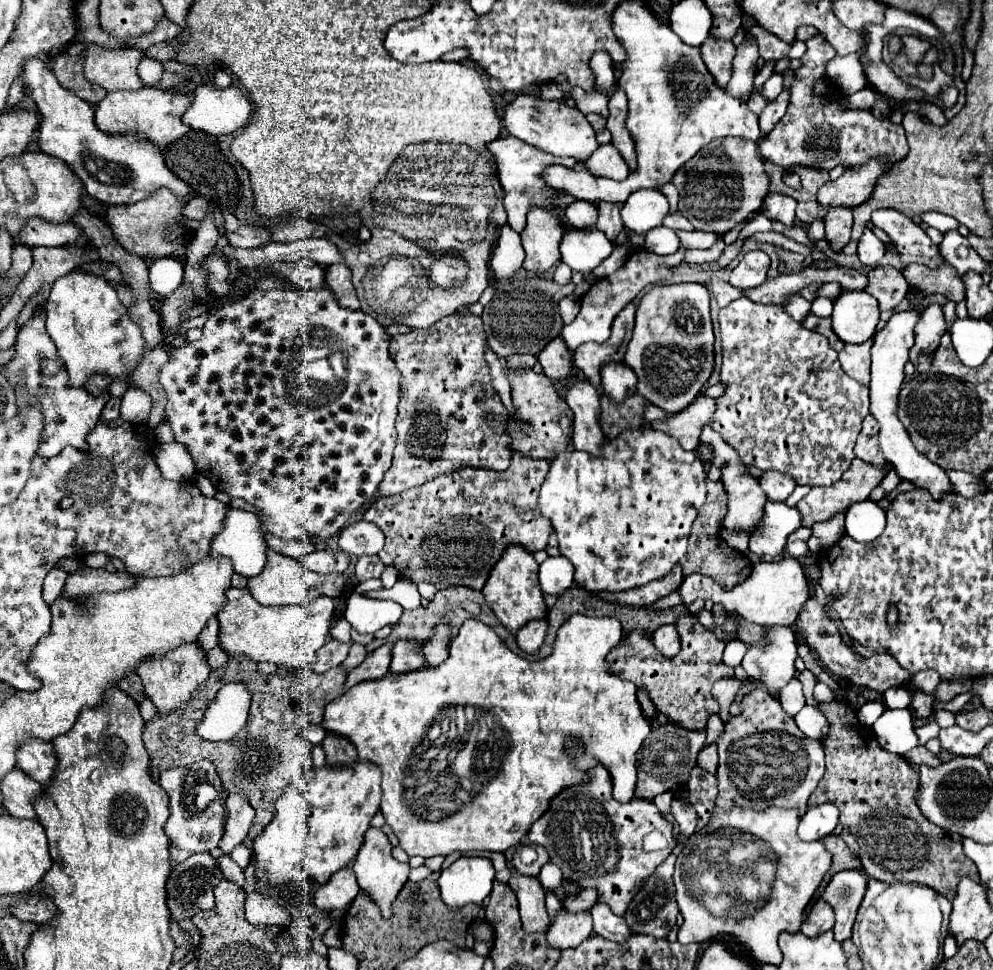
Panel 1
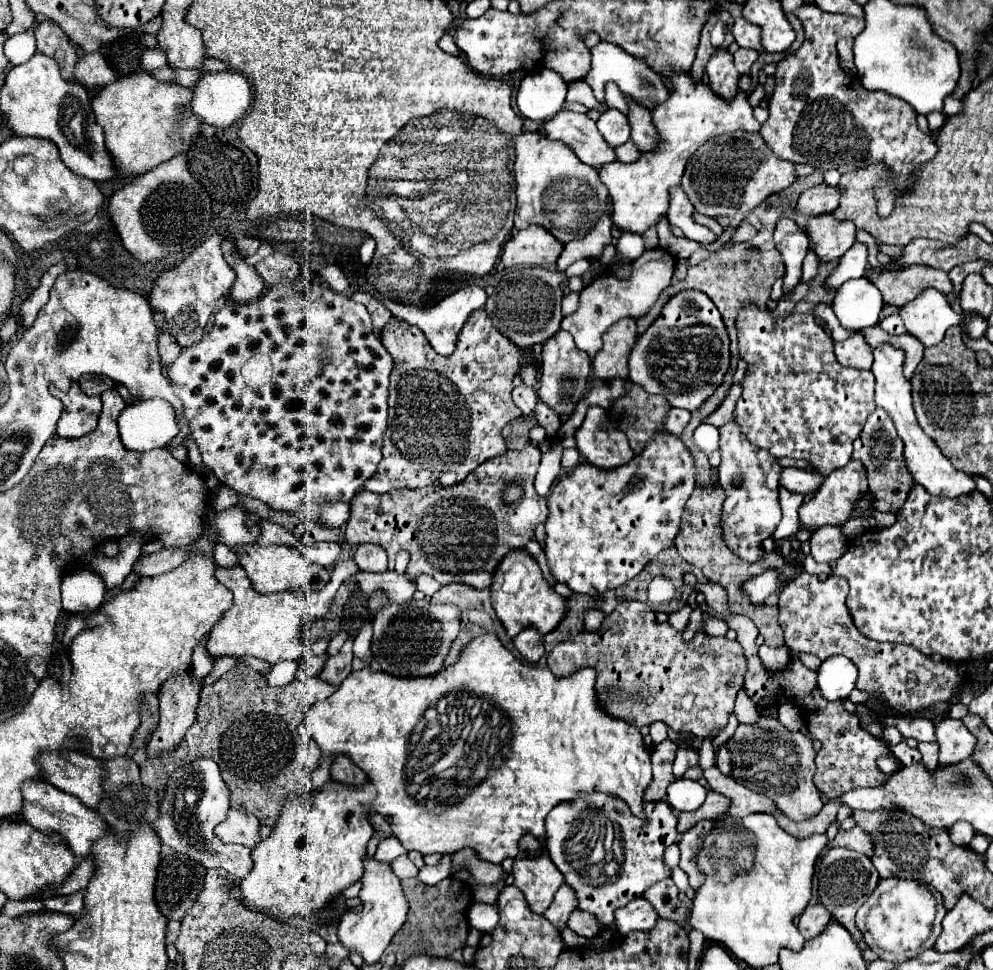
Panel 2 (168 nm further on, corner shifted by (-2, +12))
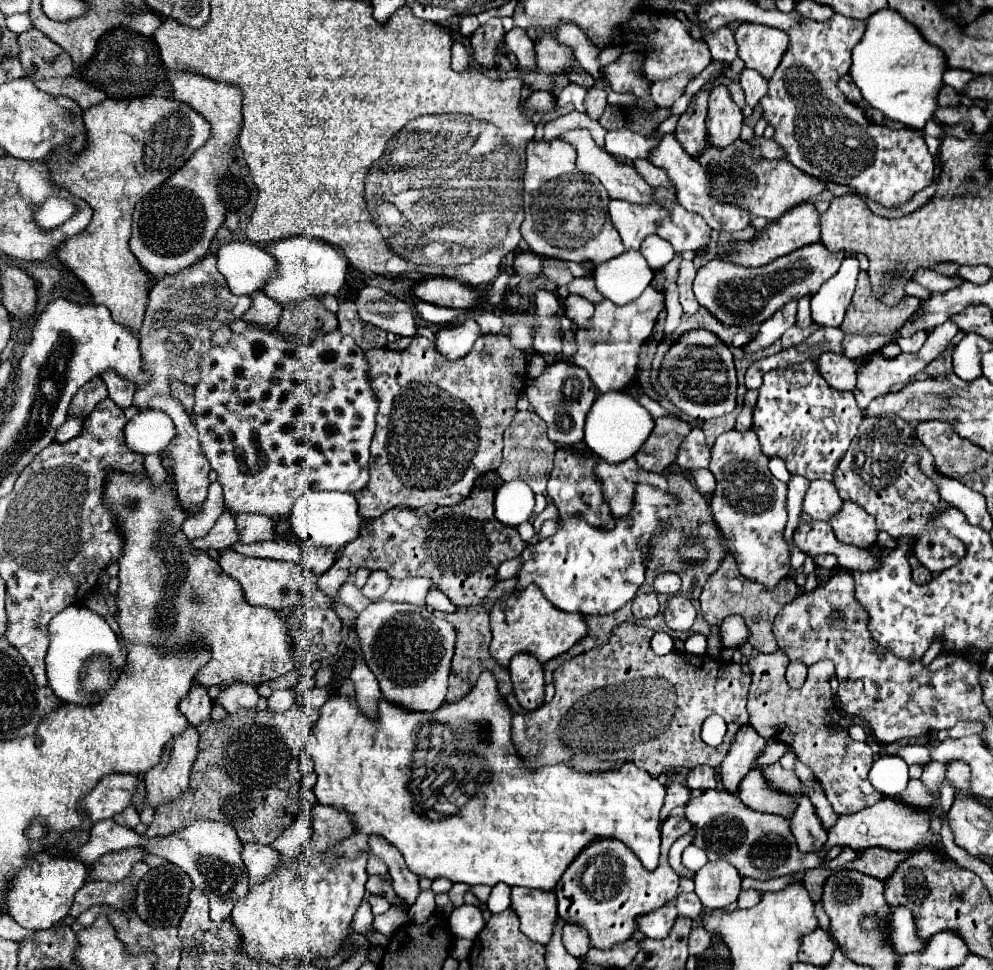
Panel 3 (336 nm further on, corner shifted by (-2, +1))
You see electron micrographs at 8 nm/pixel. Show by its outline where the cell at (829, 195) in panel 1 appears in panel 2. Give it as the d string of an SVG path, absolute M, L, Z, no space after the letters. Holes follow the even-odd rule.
M822 183L822 185L810 187L802 193L800 199L798 199L796 209L802 215L816 217L816 215L832 213L832 209L836 209L838 201L840 201L840 189L838 187L828 187L826 183Z

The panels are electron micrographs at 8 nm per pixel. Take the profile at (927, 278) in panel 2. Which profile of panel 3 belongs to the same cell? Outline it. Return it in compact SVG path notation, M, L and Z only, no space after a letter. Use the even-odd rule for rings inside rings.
M860 272L854 298L846 310L842 330L856 334L890 334L898 330L920 306L920 298L904 296L896 306L888 308L880 298L872 294L868 272Z

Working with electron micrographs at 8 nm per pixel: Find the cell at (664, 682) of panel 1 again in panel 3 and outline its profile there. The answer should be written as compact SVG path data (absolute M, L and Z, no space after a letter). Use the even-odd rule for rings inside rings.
M622 622L612 630L612 636L588 652L582 652L554 670L556 694L550 704L540 706L528 714L514 714L514 738L520 754L536 756L540 762L576 762L580 770L616 768L624 760L636 762L652 776L668 772L668 768L684 770L700 764L718 768L728 752L728 746L742 724L748 724L746 696L750 674L742 662L722 662L706 656L692 656L686 652L670 652L658 656L650 648L654 630L636 622ZM718 714L726 720L728 732L718 748L702 744L700 726L710 716Z

